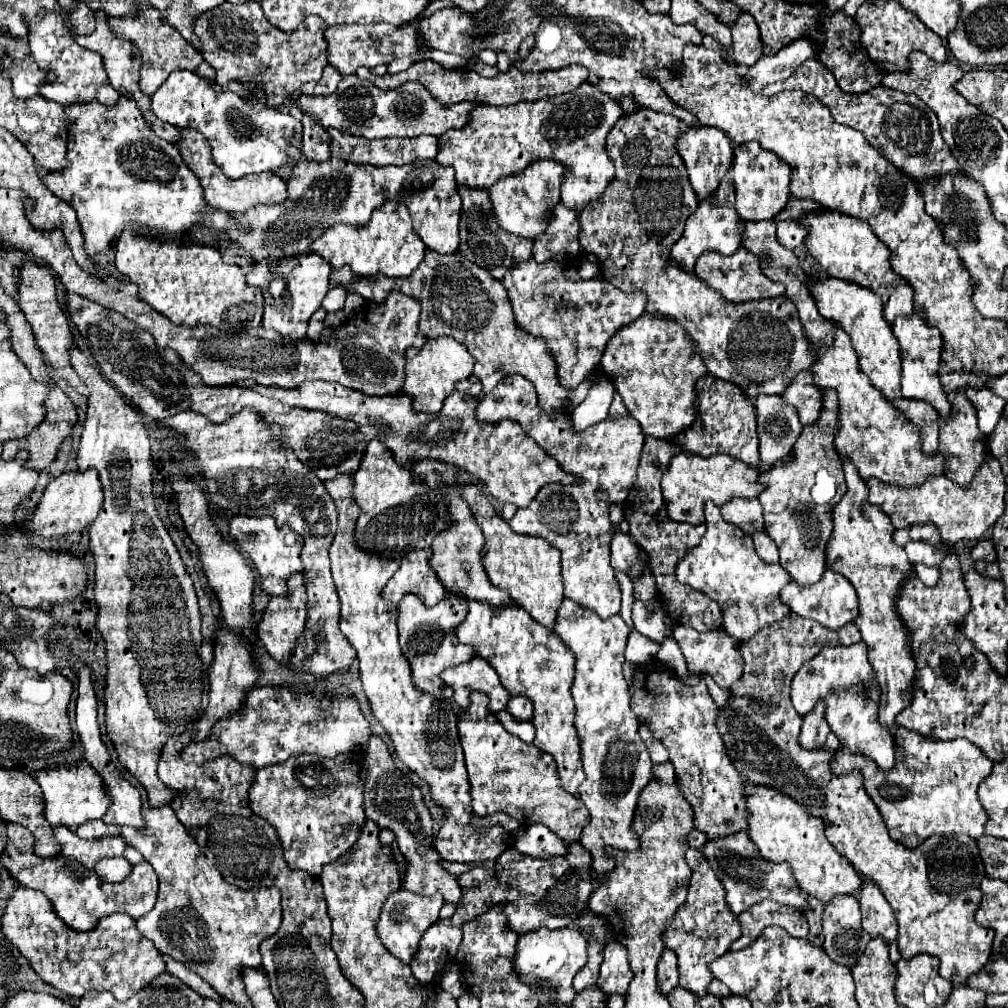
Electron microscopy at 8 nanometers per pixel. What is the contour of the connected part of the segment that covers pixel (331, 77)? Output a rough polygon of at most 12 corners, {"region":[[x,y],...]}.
{"region":[[327,66],[319,82],[301,86],[301,94],[331,94],[341,76]]}

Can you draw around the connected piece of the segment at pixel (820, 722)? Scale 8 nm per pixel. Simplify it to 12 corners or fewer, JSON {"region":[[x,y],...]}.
{"region":[[825,702],[803,716],[801,746],[825,746]]}

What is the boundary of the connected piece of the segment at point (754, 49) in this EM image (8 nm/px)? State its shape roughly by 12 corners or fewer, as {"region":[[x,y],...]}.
{"region":[[743,12],[733,26],[735,62],[751,68],[763,54],[757,22]]}

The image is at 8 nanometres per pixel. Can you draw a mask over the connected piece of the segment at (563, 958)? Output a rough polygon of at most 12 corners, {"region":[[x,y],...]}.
{"region":[[569,928],[519,936],[515,970],[543,1004],[573,1002],[587,940]]}

